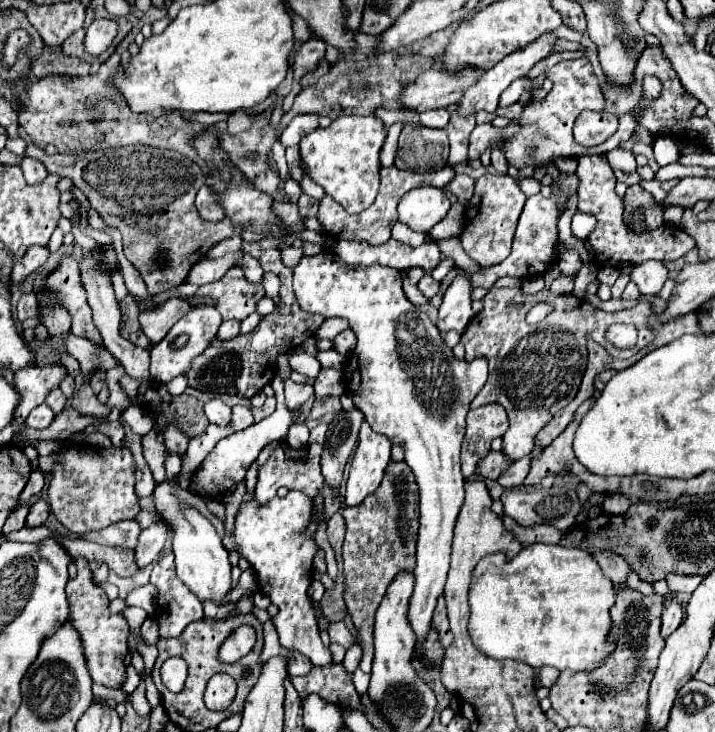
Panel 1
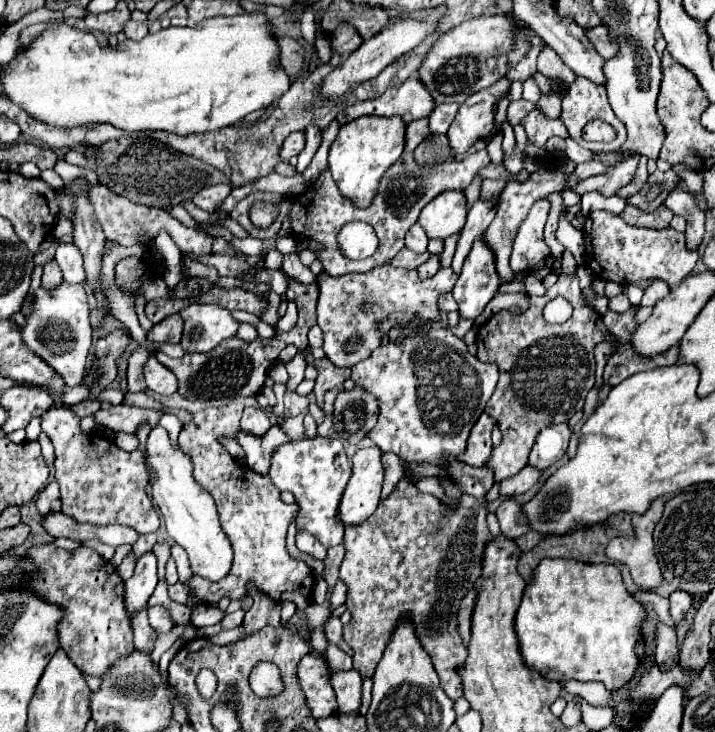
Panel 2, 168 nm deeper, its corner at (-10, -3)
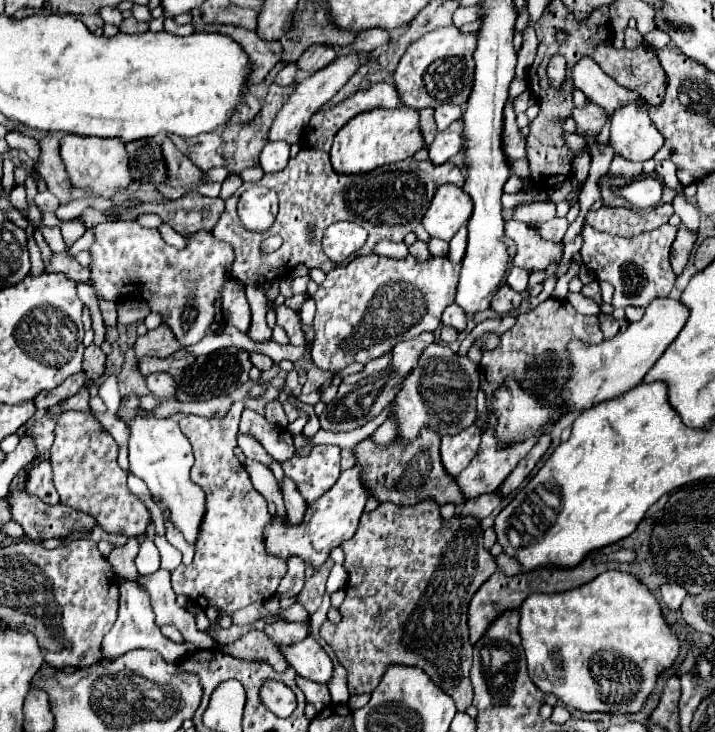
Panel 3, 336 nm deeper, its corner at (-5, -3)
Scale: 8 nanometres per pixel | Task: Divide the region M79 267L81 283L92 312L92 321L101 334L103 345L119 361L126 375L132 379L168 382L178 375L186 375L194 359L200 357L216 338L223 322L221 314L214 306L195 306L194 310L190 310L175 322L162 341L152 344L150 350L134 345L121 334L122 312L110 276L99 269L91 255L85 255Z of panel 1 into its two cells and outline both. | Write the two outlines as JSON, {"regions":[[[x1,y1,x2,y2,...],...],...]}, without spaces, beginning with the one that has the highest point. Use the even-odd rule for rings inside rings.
{"regions":[[[85,255,80,261,80,279,85,288,87,300,92,312,92,321,101,334,103,345,121,364,126,375,135,380,150,378,150,350,143,349,126,340,121,334,122,312,110,276,103,273,91,255]],[[195,306,171,327,169,333,159,343,152,344,150,349,150,380,152,382,168,382,178,375,186,375,194,359,200,357,218,333,223,318,213,306]]]}

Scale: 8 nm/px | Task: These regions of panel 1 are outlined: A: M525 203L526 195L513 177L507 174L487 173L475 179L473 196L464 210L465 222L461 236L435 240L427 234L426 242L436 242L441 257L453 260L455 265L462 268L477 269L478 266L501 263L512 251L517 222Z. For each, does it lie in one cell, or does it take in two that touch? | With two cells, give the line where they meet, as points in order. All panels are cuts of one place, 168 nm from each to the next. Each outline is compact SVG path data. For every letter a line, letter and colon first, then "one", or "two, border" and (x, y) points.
A: two, border (458, 237), (463, 251), (478, 265)

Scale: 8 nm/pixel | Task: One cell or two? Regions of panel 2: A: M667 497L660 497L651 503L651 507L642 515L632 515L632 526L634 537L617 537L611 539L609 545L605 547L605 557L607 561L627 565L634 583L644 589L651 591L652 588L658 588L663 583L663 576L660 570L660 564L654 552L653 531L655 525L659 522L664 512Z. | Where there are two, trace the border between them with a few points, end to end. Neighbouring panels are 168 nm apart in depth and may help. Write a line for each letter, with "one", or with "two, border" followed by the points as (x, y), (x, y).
A: one

